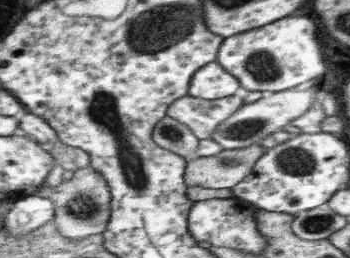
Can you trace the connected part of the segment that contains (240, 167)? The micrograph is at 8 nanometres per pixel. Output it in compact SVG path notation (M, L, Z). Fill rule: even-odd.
M260 144L233 153L220 153L210 157L193 157L188 160L185 181L187 186L209 189L231 189L252 174L256 163L265 154Z

